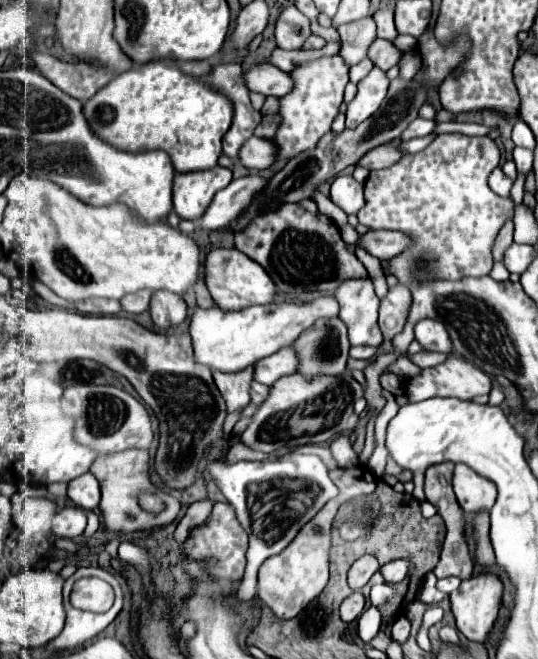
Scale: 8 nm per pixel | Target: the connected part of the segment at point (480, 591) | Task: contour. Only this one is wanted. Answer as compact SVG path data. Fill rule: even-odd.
M484 572L478 576L472 576L468 580L462 580L460 588L456 588L450 594L450 604L452 604L452 614L456 618L456 628L472 642L484 642L486 636L490 634L496 618L498 618L498 610L502 604L502 580L492 574L492 572Z

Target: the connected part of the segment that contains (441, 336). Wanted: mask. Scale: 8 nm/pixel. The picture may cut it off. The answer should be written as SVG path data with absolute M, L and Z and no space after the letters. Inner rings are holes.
M420 320L414 330L416 330L416 340L426 350L444 352L444 354L452 352L452 342L450 342L450 336L448 336L442 322L438 322L438 320Z

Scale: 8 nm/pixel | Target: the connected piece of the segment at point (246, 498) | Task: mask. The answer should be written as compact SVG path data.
M284 454L276 460L262 462L236 462L228 466L226 462L212 462L208 472L214 476L226 500L234 506L236 518L250 536L250 546L246 552L248 566L242 578L236 598L240 602L252 600L256 594L256 572L260 564L280 554L298 534L298 530L330 500L338 494L334 482L328 478L324 462L314 454Z

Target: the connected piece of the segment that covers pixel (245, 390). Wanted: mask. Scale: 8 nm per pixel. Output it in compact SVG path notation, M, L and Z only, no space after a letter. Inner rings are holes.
M254 366L244 368L242 372L232 372L232 374L226 374L220 370L214 372L214 382L228 404L228 412L248 406L252 380L254 380Z

